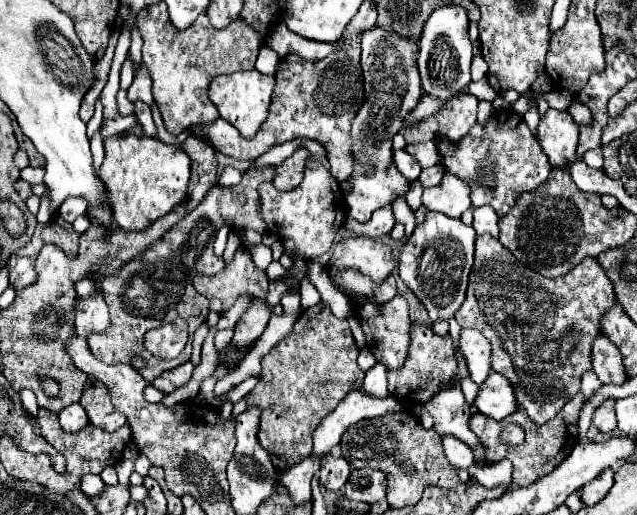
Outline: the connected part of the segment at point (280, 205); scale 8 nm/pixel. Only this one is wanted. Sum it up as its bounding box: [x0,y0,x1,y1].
[257,159,347,259]

